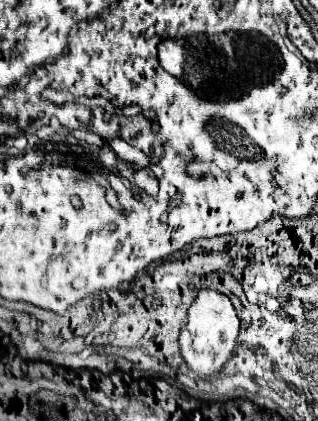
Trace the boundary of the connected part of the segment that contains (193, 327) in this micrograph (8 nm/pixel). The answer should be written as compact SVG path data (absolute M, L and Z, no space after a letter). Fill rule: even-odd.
M201 290L187 310L187 324L179 336L181 356L197 376L211 376L227 362L239 334L239 318L231 300L217 290Z

